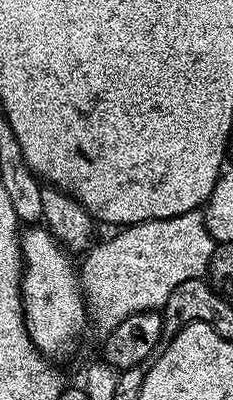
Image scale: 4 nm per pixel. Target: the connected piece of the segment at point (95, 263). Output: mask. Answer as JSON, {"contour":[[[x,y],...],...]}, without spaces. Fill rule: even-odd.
{"contour":[[[192,210],[183,216],[171,216],[167,220],[147,220],[118,229],[114,234],[117,235],[106,242],[98,241],[90,246],[83,258],[85,264],[83,262],[79,268],[88,317],[101,332],[119,328],[119,324],[123,324],[127,316],[135,316],[135,312],[160,311],[167,296],[171,296],[171,292],[175,292],[183,280],[195,280],[208,271],[215,245],[209,229],[205,227],[205,215],[201,210]]]}

